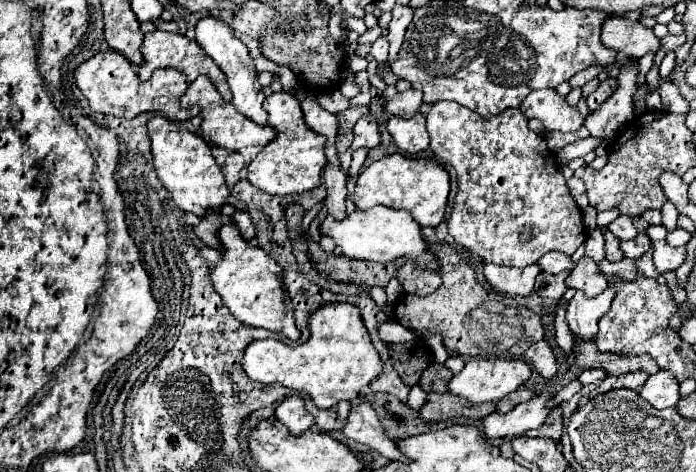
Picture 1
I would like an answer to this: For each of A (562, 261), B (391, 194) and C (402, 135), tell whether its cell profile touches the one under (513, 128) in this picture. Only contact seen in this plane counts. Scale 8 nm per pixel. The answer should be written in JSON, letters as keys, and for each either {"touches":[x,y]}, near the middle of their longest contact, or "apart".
{"A":{"touches":[554,250]},"B":{"touches":[437,160]},"C":{"touches":[427,132]}}

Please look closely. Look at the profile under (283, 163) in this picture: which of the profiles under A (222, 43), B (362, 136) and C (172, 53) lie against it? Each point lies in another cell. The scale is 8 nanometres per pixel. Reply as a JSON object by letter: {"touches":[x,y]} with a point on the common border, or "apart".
{"A":{"touches":[265,110]},"B":"apart","C":"apart"}

